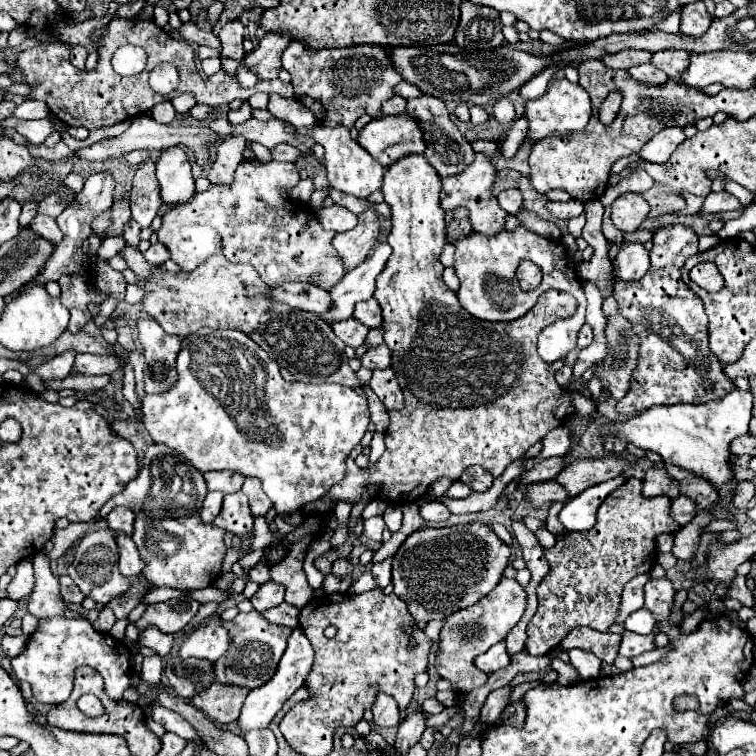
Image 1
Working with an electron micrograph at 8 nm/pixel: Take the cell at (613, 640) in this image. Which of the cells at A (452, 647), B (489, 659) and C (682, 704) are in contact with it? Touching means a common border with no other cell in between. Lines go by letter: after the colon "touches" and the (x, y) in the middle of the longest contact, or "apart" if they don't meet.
A: apart
B: apart
C: apart

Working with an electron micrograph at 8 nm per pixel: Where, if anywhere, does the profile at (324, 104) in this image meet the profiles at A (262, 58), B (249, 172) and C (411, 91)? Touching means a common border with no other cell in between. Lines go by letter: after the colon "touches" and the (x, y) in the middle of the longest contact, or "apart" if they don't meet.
A: touches (282, 54)
B: apart
C: touches (396, 86)

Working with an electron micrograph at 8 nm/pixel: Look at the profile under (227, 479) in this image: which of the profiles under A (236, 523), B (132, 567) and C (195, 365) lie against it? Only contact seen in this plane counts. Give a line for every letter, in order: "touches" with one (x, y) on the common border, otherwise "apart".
A: touches (232, 492)
B: apart
C: touches (226, 469)

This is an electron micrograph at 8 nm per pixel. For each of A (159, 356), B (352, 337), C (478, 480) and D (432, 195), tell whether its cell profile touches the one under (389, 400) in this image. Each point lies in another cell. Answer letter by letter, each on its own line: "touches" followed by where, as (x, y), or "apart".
A: apart
B: apart
C: apart
D: touches (400, 389)

